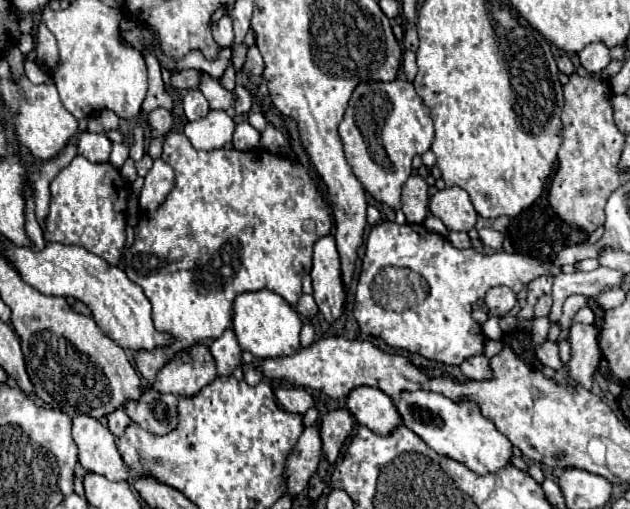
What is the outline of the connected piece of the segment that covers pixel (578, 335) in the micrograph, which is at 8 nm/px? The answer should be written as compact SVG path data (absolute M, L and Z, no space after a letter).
M573 323L569 331L569 341L571 341L571 359L567 363L569 375L585 389L591 389L593 371L601 359L599 331L595 325Z

